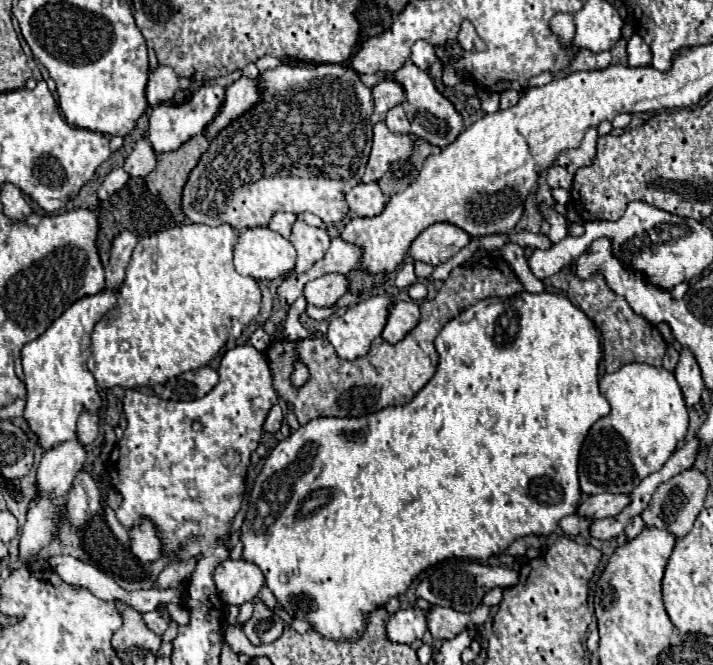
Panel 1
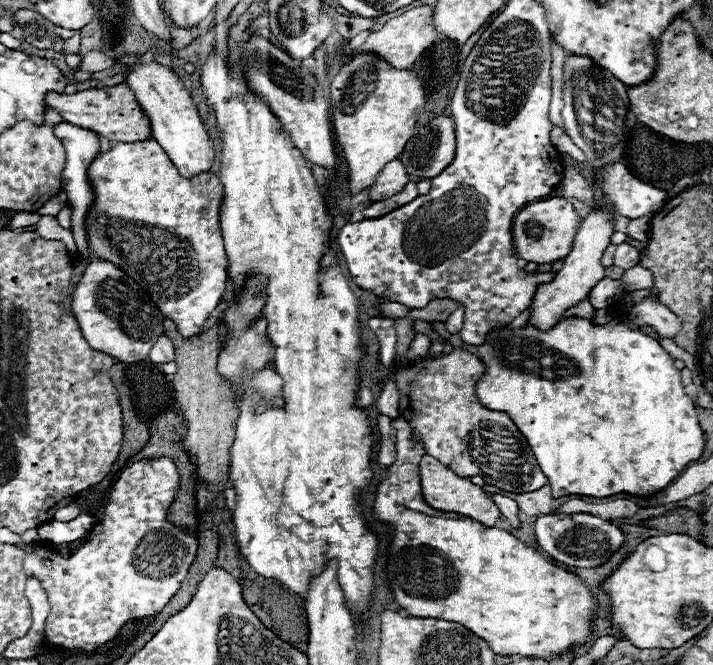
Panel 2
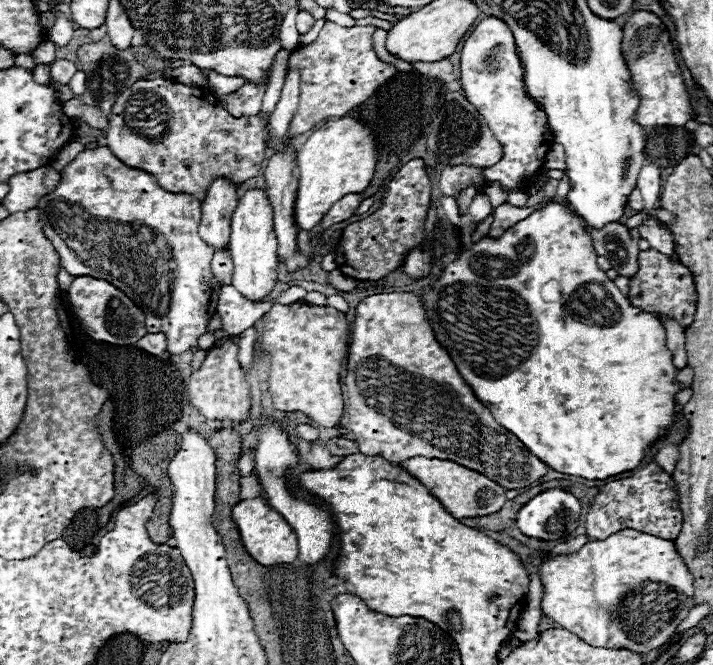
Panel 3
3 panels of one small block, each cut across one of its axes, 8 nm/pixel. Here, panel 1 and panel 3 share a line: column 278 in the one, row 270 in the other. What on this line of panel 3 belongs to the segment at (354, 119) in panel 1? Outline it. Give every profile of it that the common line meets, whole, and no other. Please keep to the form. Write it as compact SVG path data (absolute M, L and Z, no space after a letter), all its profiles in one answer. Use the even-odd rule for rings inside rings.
M92 148L92 150L84 150L80 152L64 170L62 170L62 178L60 178L60 184L54 192L46 194L40 198L40 222L42 222L42 230L46 234L46 238L52 242L52 246L56 248L58 256L60 256L60 262L64 266L64 270L72 276L96 276L96 278L102 278L102 280L108 280L112 286L120 288L146 316L144 324L146 324L146 330L148 332L162 332L168 340L168 354L184 354L188 350L192 350L198 342L198 338L206 332L208 328L208 322L210 318L214 316L216 312L216 304L218 304L218 294L220 294L220 284L218 280L214 278L212 270L210 270L210 262L212 262L212 256L214 256L214 250L198 236L198 226L200 226L200 218L202 218L202 208L200 208L200 202L188 194L172 194L172 192L166 192L162 190L158 184L156 184L156 178L150 176L148 172L142 172L142 170L136 170L136 168L130 168L126 166L124 162L120 162L108 148Z

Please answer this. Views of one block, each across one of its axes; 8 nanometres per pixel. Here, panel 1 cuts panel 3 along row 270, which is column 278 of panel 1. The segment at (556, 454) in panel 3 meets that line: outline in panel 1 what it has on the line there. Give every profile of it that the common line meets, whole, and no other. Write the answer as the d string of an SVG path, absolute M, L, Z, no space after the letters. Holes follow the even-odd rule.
M522 292L512 298L484 298L452 318L436 338L439 362L432 380L404 406L388 406L360 418L316 418L308 424L292 430L288 438L270 452L264 460L260 474L252 486L250 512L242 524L242 558L254 562L262 574L266 586L276 596L278 604L292 616L310 622L310 628L320 636L336 642L352 642L364 634L366 614L384 606L392 596L402 596L412 580L426 568L446 558L470 558L488 560L494 554L504 552L516 538L536 534L550 536L564 516L578 510L580 486L578 486L578 456L580 446L590 426L610 412L610 404L598 390L598 364L600 342L592 320L576 308L566 296L554 292L530 294Z

